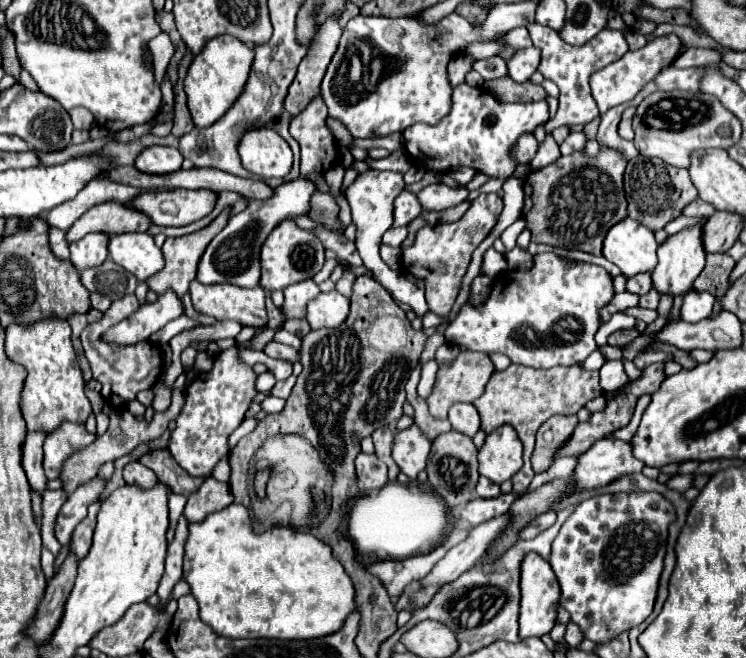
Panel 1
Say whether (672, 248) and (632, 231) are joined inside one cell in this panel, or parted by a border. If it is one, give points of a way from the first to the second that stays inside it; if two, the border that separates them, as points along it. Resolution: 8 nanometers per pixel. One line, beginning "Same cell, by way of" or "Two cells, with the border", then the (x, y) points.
Two cells, with the border (650, 273), (656, 267), (657, 264), (657, 251), (659, 245)

